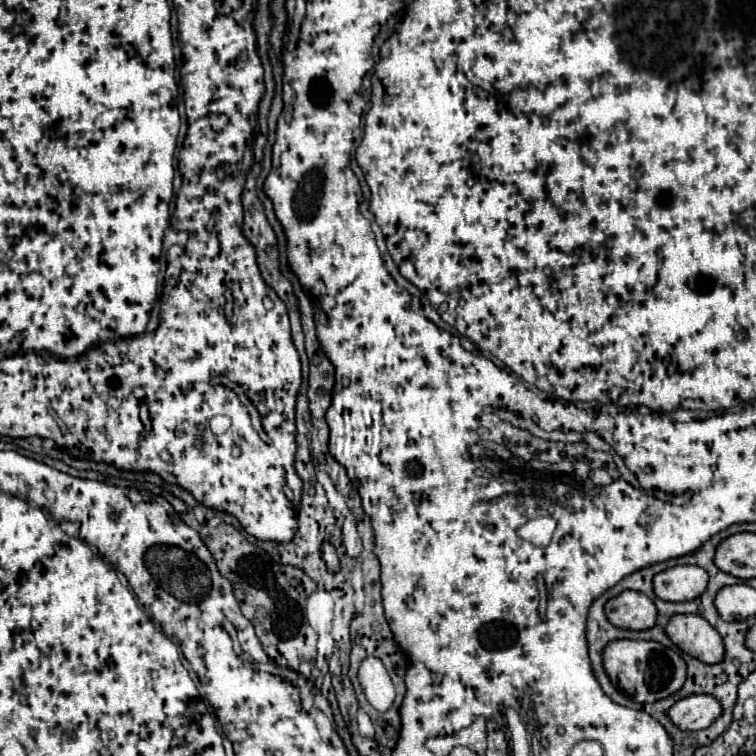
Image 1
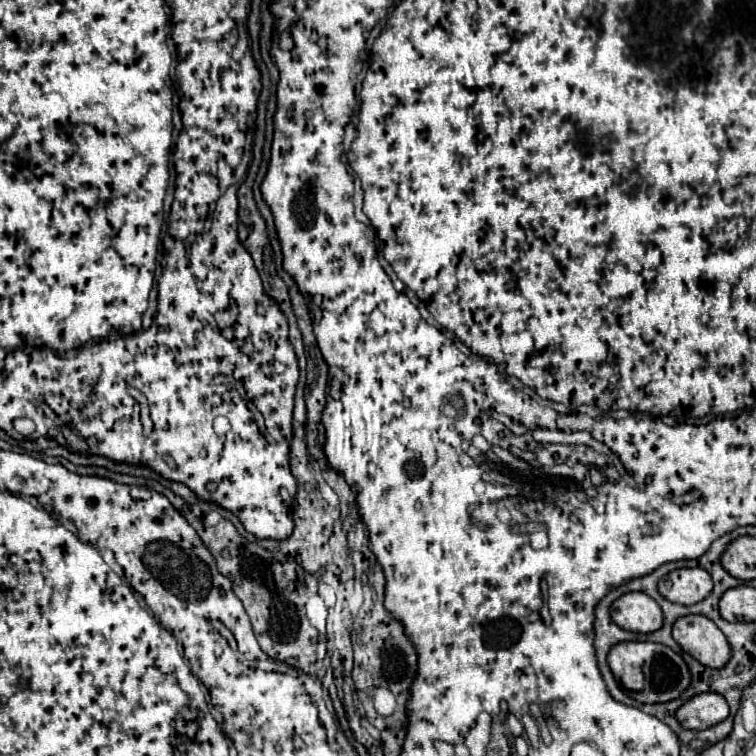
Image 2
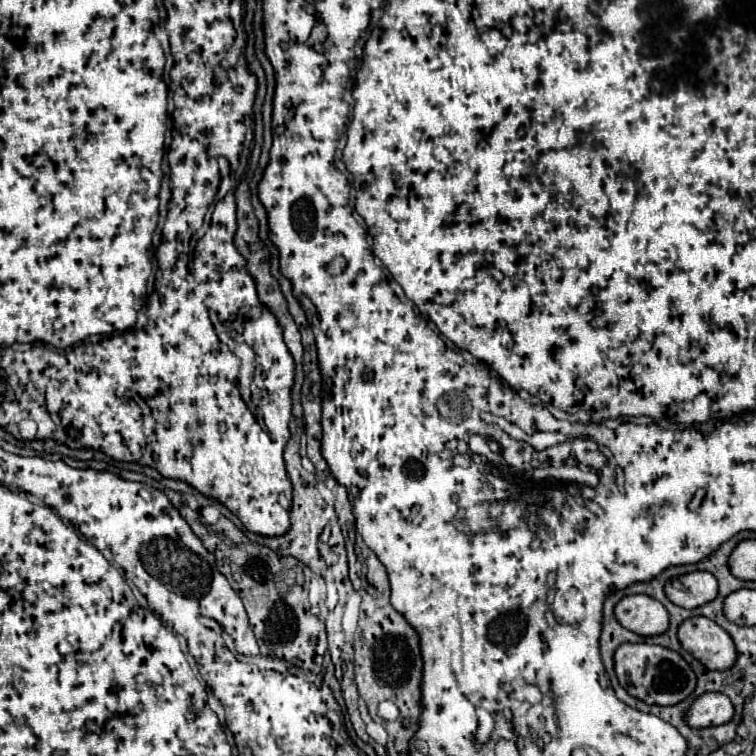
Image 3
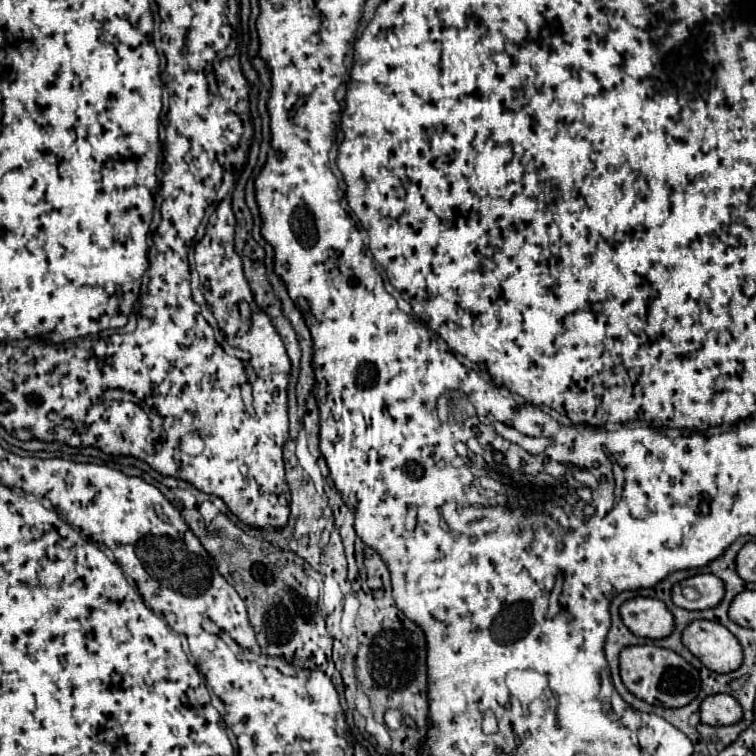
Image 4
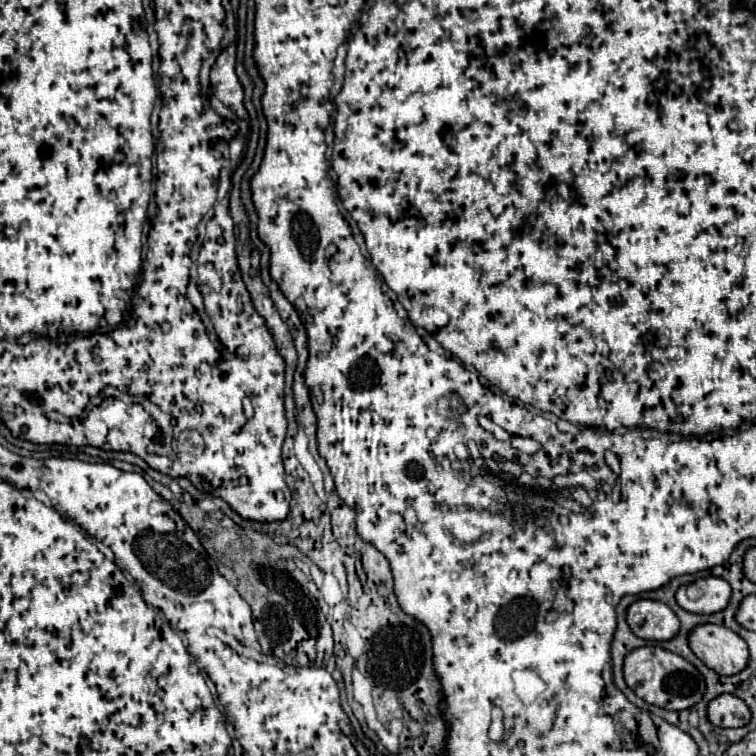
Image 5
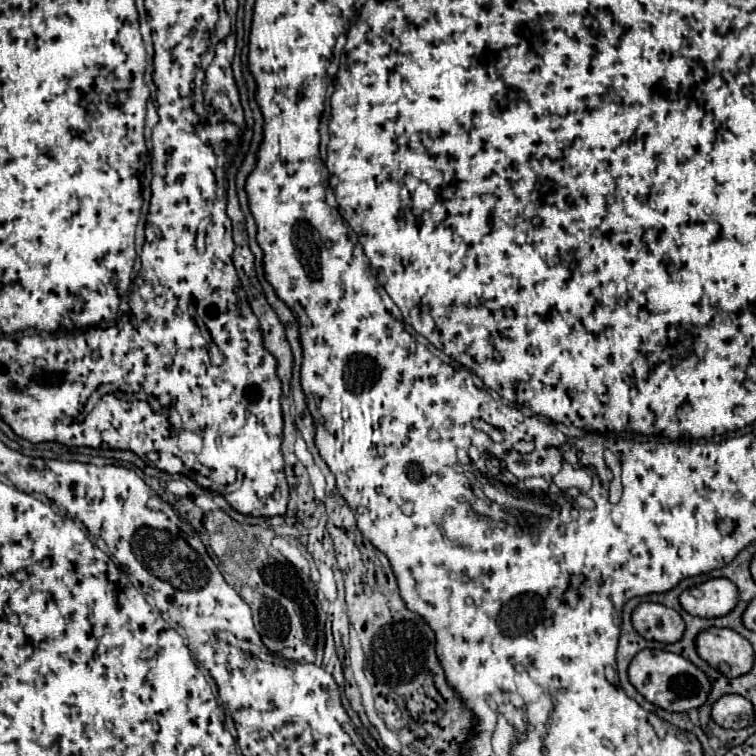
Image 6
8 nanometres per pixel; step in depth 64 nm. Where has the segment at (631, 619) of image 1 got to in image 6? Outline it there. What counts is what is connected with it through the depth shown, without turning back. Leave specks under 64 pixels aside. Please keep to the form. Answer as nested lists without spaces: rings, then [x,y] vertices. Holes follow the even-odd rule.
[[[656,602],[638,604],[632,612],[632,626],[642,638],[656,642],[676,642],[684,634],[680,614]]]

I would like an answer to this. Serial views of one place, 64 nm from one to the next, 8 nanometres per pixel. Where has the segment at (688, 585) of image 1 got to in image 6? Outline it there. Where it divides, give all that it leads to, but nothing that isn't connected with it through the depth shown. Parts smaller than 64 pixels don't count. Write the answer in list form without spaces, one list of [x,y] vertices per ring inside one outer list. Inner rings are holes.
[[[710,578],[698,584],[702,598],[692,598],[688,590],[680,594],[680,606],[700,618],[726,616],[736,606],[736,586],[726,578]]]

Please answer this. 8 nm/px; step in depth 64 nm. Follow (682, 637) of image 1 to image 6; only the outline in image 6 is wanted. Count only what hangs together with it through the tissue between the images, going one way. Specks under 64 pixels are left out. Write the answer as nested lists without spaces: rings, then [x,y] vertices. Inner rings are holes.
[[[708,628],[696,636],[696,652],[728,678],[752,670],[752,646],[730,628]]]

